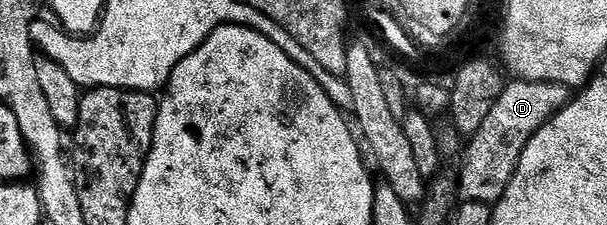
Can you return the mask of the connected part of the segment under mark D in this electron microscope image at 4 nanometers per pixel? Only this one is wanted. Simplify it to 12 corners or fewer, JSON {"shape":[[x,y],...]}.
{"shape":[[555,82],[506,83],[468,139],[465,200],[500,200],[531,138],[569,105]]}

